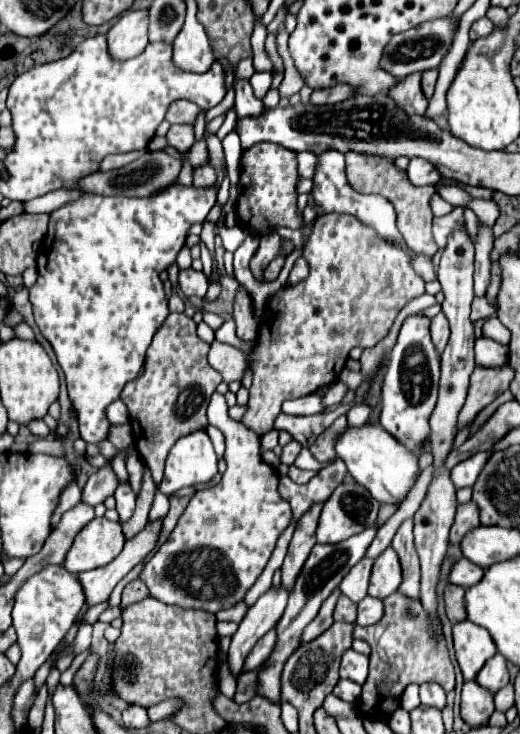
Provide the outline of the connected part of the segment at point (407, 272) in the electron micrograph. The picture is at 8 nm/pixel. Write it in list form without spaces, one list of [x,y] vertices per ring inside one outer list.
[[[319,215],[315,219],[315,223],[313,223],[313,229],[311,229],[311,235],[309,235],[309,241],[307,241],[307,245],[303,249],[302,256],[308,260],[310,265],[309,277],[303,279],[303,283],[299,283],[299,287],[285,287],[285,289],[281,289],[279,293],[275,293],[269,299],[269,303],[265,307],[265,313],[261,317],[261,323],[258,326],[259,331],[253,351],[251,353],[241,353],[239,349],[235,349],[235,347],[231,347],[227,343],[219,343],[219,341],[213,341],[213,345],[209,349],[209,363],[211,363],[211,367],[215,371],[219,371],[223,375],[223,381],[225,383],[229,383],[229,381],[241,381],[243,371],[249,366],[252,368],[253,383],[249,389],[249,409],[247,409],[247,417],[243,417],[241,421],[243,421],[245,427],[253,429],[259,435],[263,435],[263,433],[267,433],[267,431],[273,429],[273,423],[275,423],[277,415],[281,413],[281,403],[285,399],[297,399],[297,397],[303,397],[303,395],[313,393],[321,385],[335,383],[337,377],[339,377],[339,373],[345,367],[345,361],[349,357],[349,351],[353,347],[371,347],[371,345],[375,345],[387,333],[387,327],[391,327],[391,323],[395,321],[395,315],[403,309],[403,305],[409,299],[425,293],[425,281],[419,279],[419,275],[415,275],[415,271],[411,271],[411,265],[407,263],[407,257],[405,255],[399,255],[399,251],[391,249],[391,243],[383,243],[381,239],[375,239],[375,231],[367,231],[365,227],[361,227],[361,223],[355,223],[355,219],[347,219],[347,215],[345,217],[343,215]]]

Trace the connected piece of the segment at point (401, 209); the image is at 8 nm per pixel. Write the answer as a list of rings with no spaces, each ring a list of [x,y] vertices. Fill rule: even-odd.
[[[347,151],[347,181],[351,187],[355,187],[357,193],[379,193],[385,199],[389,199],[397,211],[397,223],[399,231],[405,237],[405,243],[413,251],[423,251],[425,255],[435,255],[437,245],[431,235],[431,197],[437,193],[435,187],[417,187],[407,179],[407,171],[399,169],[393,159],[379,157],[379,155],[367,155],[357,151]]]

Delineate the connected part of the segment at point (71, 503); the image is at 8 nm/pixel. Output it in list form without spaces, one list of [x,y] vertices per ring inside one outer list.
[[[74,471],[74,473],[75,478],[71,479],[71,481],[65,485],[65,489],[63,489],[61,495],[59,495],[57,509],[55,509],[53,515],[51,515],[51,529],[55,529],[55,527],[59,525],[59,521],[61,521],[61,517],[63,517],[65,511],[73,509],[73,507],[81,501],[82,490],[79,488],[77,483],[77,471]]]

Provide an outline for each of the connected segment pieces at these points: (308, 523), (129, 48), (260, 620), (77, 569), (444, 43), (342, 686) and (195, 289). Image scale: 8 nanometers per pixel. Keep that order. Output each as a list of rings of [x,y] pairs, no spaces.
[[[321,505],[319,507],[311,507],[311,511],[307,511],[307,515],[303,515],[303,519],[299,519],[293,539],[289,543],[289,551],[287,557],[281,565],[281,577],[283,577],[283,587],[291,593],[295,587],[295,581],[307,561],[307,557],[311,555],[311,549],[315,547],[315,527],[317,527],[317,519],[321,513]]]
[[[129,11],[107,31],[107,49],[115,61],[143,53],[147,43],[147,11]]]
[[[271,587],[265,595],[261,595],[255,601],[253,607],[249,607],[247,615],[239,623],[237,633],[231,639],[231,647],[227,653],[227,667],[231,675],[239,675],[243,671],[245,659],[255,647],[257,639],[263,637],[265,631],[277,623],[277,619],[285,611],[285,605],[287,605],[287,591],[283,591],[283,587],[275,591]]]
[[[95,517],[75,537],[63,567],[73,575],[103,567],[123,551],[123,545],[125,535],[121,523],[113,523],[105,517]]]
[[[439,17],[395,35],[395,39],[391,39],[391,43],[387,45],[387,51],[383,53],[383,69],[391,71],[391,75],[395,77],[407,77],[417,71],[439,67],[439,63],[451,49],[451,43],[457,31],[459,31],[459,25],[457,21],[453,21],[453,17]]]
[[[339,679],[339,683],[335,685],[333,693],[335,693],[337,697],[343,697],[345,701],[357,703],[359,697],[361,697],[361,685],[357,685],[355,681],[349,681],[349,679]]]
[[[189,267],[189,269],[179,271],[179,287],[187,297],[191,297],[191,295],[205,297],[209,281],[203,271],[195,271],[193,267]]]

